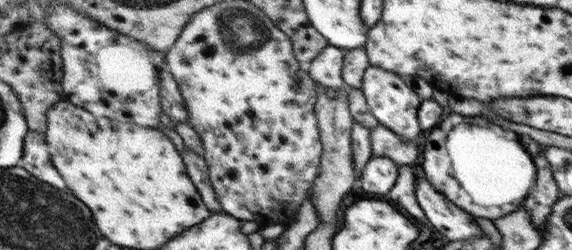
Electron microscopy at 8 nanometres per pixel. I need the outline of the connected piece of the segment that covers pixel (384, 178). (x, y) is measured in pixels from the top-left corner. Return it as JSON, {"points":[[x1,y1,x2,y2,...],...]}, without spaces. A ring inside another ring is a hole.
{"points":[[372,157,361,172,362,190,370,194,388,194,399,178,396,162,388,157]]}

